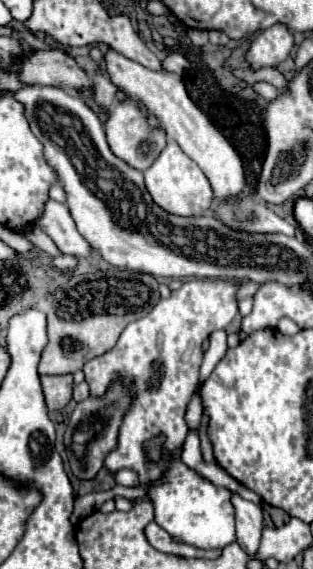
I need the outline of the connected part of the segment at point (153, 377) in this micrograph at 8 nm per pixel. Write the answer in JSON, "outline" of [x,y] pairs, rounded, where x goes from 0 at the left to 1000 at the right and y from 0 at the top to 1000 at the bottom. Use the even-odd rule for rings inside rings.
{"outline":[[[601,490],[581,508],[550,511],[537,525],[511,525],[466,557],[422,564],[390,582],[364,613],[268,641],[288,694],[300,698],[332,694],[371,663],[396,663],[403,670],[428,666],[435,673],[435,701],[390,740],[377,786],[339,803],[339,824],[351,831],[422,824],[447,835],[454,849],[486,845],[581,789],[601,761],[588,726],[633,680],[645,603],[677,582],[716,578],[760,554],[754,515],[760,497],[735,490]],[[505,761],[530,764],[524,786],[550,800],[486,817],[486,810],[460,803],[460,775]]]}

